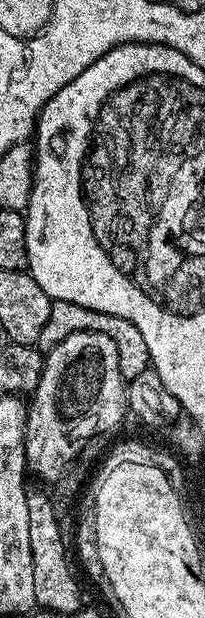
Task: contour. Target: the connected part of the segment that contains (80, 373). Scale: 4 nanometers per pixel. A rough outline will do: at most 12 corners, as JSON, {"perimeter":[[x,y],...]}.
{"perimeter":[[96,331],[46,352],[23,434],[54,485],[128,414],[117,345]]}

